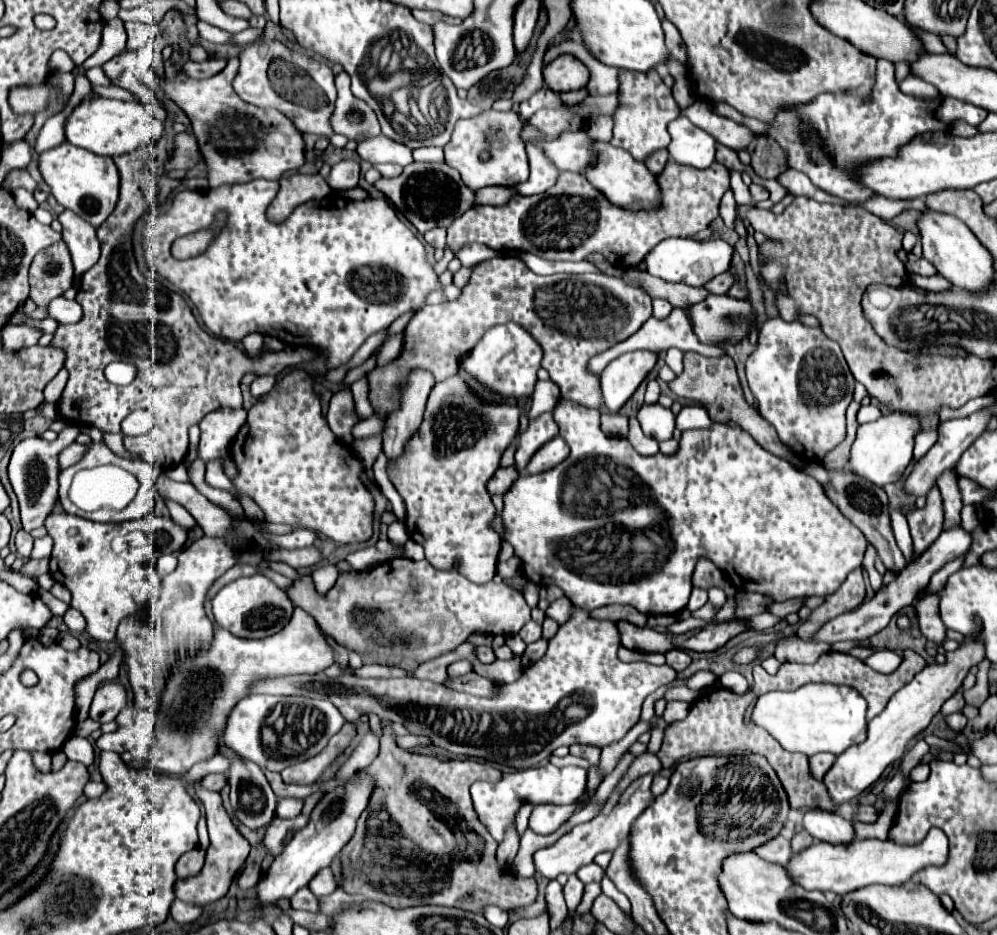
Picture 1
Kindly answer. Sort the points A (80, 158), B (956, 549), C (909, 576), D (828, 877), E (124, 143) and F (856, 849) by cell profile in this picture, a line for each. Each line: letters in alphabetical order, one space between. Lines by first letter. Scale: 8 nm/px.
A
B C
D F
E

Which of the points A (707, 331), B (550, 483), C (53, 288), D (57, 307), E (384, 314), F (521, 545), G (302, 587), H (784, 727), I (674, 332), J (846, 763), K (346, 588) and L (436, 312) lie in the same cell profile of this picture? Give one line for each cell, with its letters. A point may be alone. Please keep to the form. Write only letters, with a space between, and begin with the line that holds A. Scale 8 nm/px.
A
B F
C
D
E
G K
H
I
J
L

